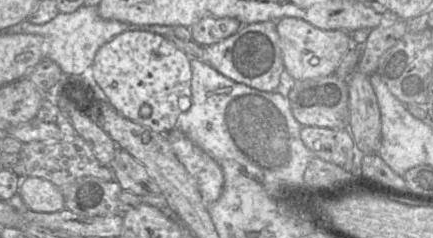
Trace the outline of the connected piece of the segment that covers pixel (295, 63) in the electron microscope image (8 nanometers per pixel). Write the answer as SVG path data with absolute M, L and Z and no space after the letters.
M285 17L276 22L285 73L294 81L334 74L343 56L354 46L351 33L322 30L305 20Z

